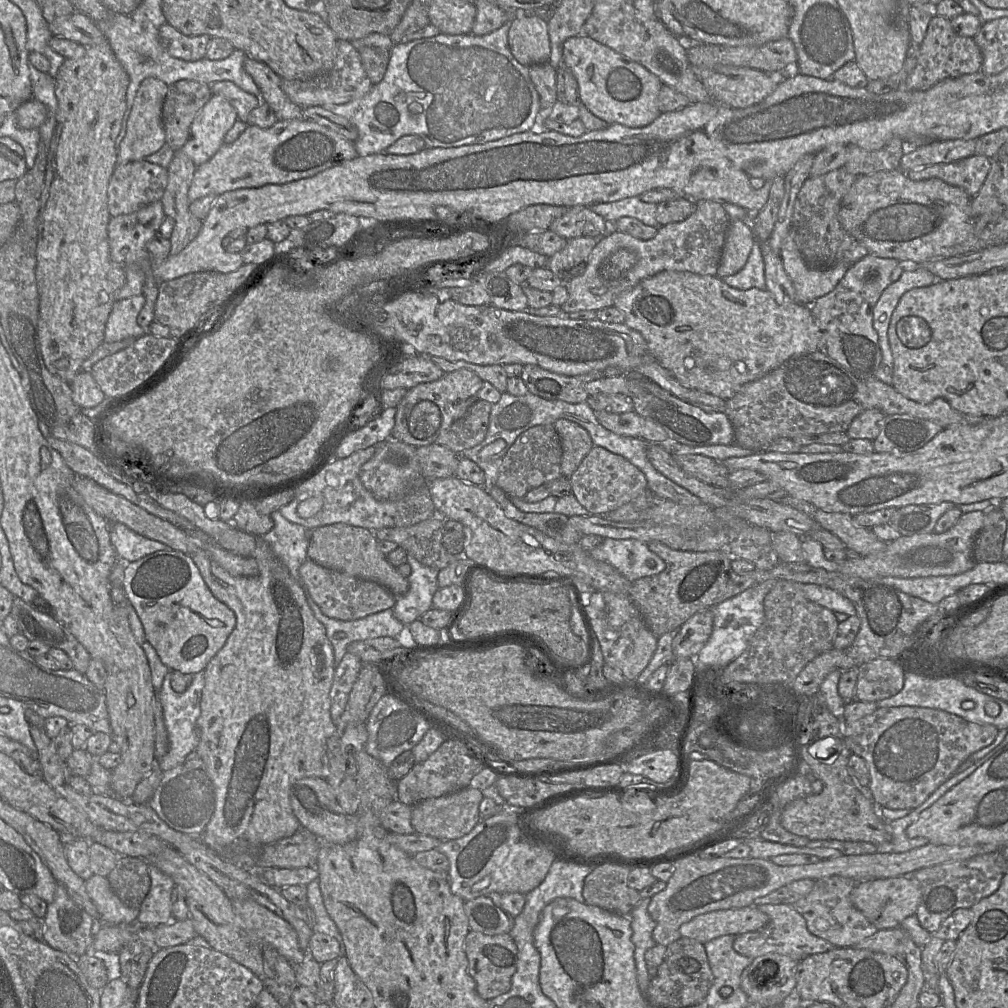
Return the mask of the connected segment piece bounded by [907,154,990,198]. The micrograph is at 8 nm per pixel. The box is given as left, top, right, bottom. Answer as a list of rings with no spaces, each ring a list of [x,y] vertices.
[[[973,154],[950,163],[940,163],[909,171],[911,180],[919,181],[939,178],[962,188],[971,198],[983,185],[990,169],[990,160],[984,155]]]

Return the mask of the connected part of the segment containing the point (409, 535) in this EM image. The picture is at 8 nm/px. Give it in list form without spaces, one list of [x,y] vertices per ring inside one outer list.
[[[434,516],[415,525],[381,528],[373,532],[378,541],[394,542],[421,564],[442,570],[458,559],[442,545],[444,520]]]

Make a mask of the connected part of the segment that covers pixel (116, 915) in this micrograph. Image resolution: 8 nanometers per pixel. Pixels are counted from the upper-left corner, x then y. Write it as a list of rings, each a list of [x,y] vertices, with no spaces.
[[[93,875],[85,881],[85,886],[103,923],[129,925],[137,920],[140,909],[125,906],[113,892],[107,877]]]

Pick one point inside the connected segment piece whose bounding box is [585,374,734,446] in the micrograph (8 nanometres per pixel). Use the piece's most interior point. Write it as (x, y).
(685, 423)

